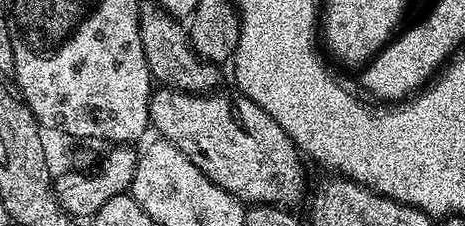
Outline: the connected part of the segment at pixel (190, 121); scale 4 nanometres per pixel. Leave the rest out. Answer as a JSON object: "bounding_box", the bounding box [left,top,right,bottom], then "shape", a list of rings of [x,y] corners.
{"bounding_box":[149,89,305,209],"shape":[[[167,89],[171,91],[156,90],[152,94],[150,107],[151,114],[149,123],[152,128],[159,130],[158,134],[166,139],[168,143],[172,143],[177,149],[181,149],[181,153],[185,153],[185,157],[189,157],[189,161],[193,161],[193,165],[197,165],[197,169],[201,169],[201,173],[205,173],[205,177],[209,177],[209,181],[213,181],[221,189],[225,189],[233,198],[242,201],[247,205],[266,205],[268,207],[279,207],[282,209],[291,209],[294,203],[304,202],[305,191],[303,195],[303,167],[299,164],[301,160],[300,152],[297,150],[291,138],[281,129],[279,123],[273,121],[271,117],[255,103],[248,99],[236,98],[236,103],[227,95],[215,95],[219,93],[188,93],[182,89]]]}

